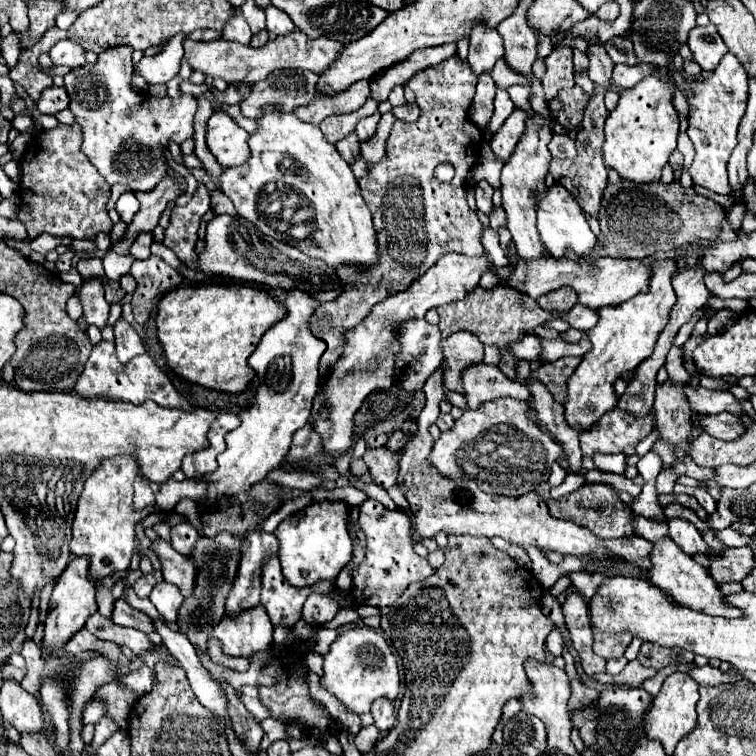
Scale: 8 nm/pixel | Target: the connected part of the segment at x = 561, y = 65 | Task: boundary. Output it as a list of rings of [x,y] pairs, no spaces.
[[[555,48],[545,60],[545,74],[542,85],[545,100],[549,102],[555,98],[561,89],[572,88],[575,85],[573,78],[573,50],[571,48]]]

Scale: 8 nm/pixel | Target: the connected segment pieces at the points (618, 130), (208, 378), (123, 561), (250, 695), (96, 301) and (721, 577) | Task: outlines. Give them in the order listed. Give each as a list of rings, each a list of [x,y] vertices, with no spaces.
[[[653,72],[621,94],[617,108],[609,112],[605,122],[603,158],[607,168],[617,170],[621,178],[633,182],[657,182],[661,178],[661,168],[677,148],[679,136],[679,112],[673,106],[675,90],[677,86],[671,76],[661,78]]]
[[[215,284],[215,286],[181,286],[165,294],[157,304],[157,338],[163,348],[167,366],[183,380],[191,384],[199,384],[209,390],[239,394],[255,376],[247,364],[247,358],[253,354],[261,336],[281,318],[285,316],[285,308],[275,302],[267,292],[255,290],[243,284]]]
[[[113,456],[87,478],[73,518],[71,554],[89,558],[89,578],[101,582],[115,572],[127,572],[135,546],[135,524],[143,518],[133,510],[133,482],[137,464],[131,456]]]
[[[243,686],[243,688],[241,688],[241,702],[245,704],[245,708],[247,708],[257,720],[269,718],[269,714],[265,712],[265,708],[263,708],[261,702],[259,702],[259,694],[257,694],[257,688],[255,688],[255,686]]]
[[[89,278],[83,280],[79,292],[77,292],[81,306],[83,306],[83,316],[87,324],[95,324],[103,328],[107,324],[109,316],[109,302],[103,298],[103,284],[99,278]]]
[[[747,546],[727,548],[721,558],[713,558],[713,554],[707,554],[707,558],[711,562],[707,570],[717,582],[741,582],[755,564],[755,558]]]

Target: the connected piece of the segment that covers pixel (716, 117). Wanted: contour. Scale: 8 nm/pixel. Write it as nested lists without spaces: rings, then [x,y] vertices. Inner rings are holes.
[[[727,54],[709,78],[691,84],[695,96],[689,102],[691,112],[689,112],[687,134],[695,144],[695,160],[689,172],[695,184],[705,186],[717,194],[729,194],[727,160],[729,160],[729,150],[737,146],[737,128],[745,114],[745,102],[749,96],[747,82],[749,76],[745,68],[739,64],[739,60],[733,54]]]

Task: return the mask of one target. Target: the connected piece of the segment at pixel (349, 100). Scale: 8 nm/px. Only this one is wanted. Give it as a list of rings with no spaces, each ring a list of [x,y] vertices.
[[[359,80],[351,84],[347,90],[337,94],[319,92],[311,104],[295,110],[295,116],[309,124],[321,124],[327,116],[333,114],[349,114],[359,110],[369,96],[369,80]]]

